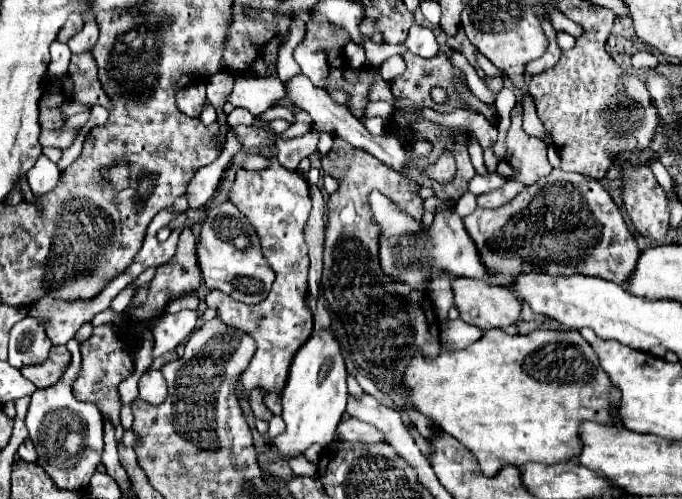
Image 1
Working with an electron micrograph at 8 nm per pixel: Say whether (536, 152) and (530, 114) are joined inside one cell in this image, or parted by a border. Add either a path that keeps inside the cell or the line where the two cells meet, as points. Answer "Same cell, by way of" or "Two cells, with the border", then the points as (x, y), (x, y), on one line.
Two cells, with the border (522, 106), (523, 129), (530, 136), (539, 138), (540, 140), (544, 141)

